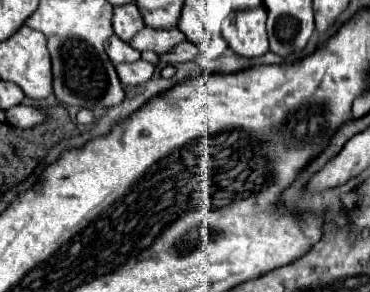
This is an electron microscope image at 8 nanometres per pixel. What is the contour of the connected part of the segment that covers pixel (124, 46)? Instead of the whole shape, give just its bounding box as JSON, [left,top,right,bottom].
[107,36,141,66]

